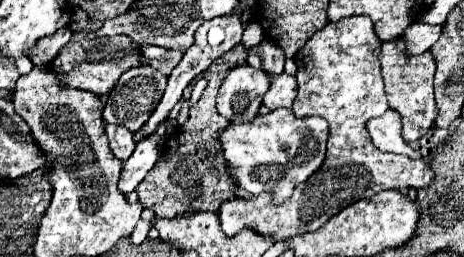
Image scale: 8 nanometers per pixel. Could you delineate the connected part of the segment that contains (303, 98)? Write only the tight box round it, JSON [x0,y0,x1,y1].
[219,16,433,240]

